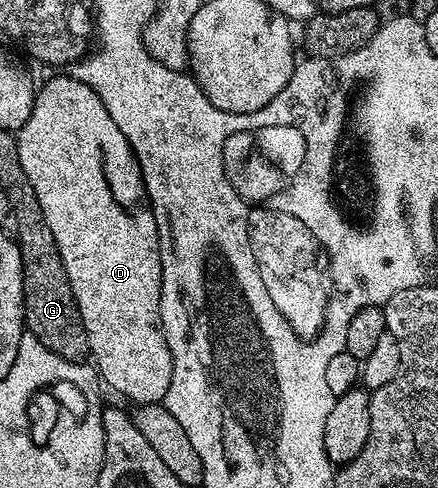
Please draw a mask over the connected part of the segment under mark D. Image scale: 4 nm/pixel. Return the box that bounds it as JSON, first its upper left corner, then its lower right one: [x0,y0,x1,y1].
[16,75,173,406]

